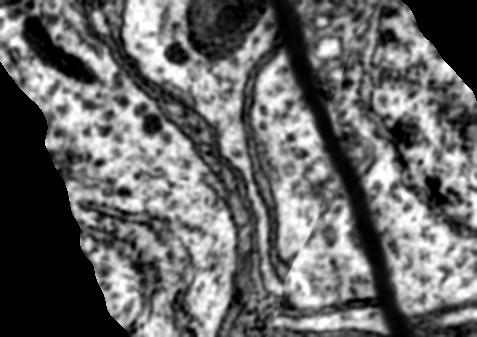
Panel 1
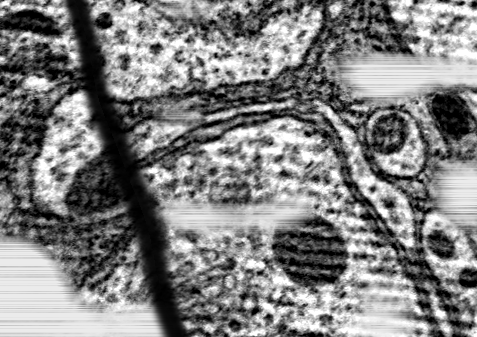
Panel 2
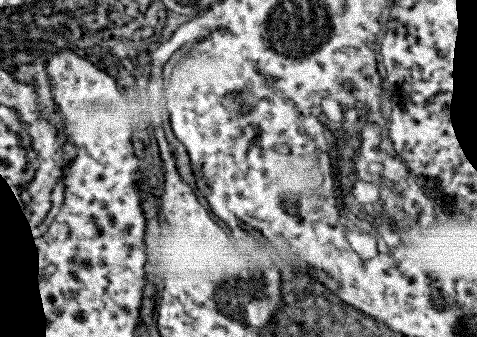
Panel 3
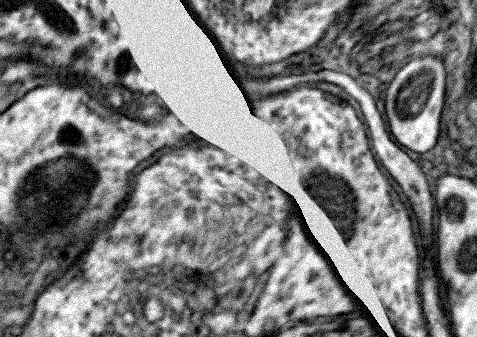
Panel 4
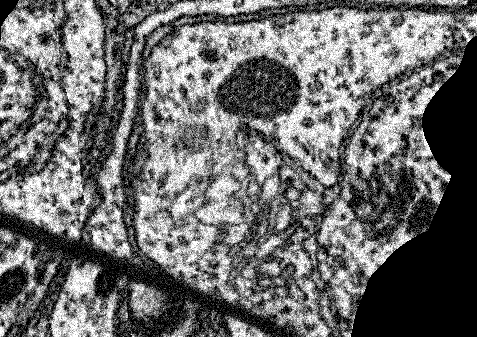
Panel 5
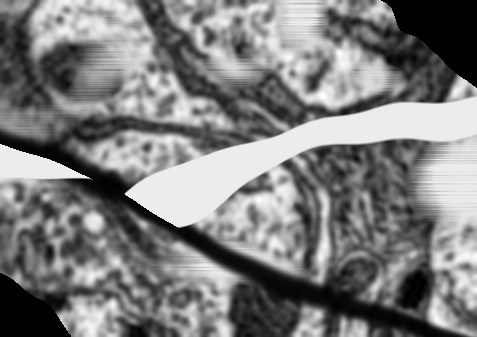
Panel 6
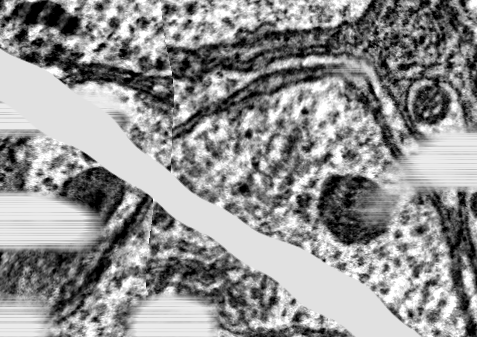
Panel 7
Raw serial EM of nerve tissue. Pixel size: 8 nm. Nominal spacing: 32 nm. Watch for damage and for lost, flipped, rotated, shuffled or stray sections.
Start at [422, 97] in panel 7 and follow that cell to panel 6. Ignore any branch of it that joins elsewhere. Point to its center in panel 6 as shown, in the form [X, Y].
[357, 282]

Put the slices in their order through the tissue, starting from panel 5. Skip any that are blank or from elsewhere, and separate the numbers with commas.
5, 4, 1, 7, 2, 6, 3

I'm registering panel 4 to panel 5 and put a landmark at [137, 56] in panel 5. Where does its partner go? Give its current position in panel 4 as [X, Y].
[304, 81]

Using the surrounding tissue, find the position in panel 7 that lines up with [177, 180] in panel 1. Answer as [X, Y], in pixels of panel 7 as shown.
[225, 13]

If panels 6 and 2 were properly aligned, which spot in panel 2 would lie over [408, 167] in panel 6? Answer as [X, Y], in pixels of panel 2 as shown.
[356, 26]

